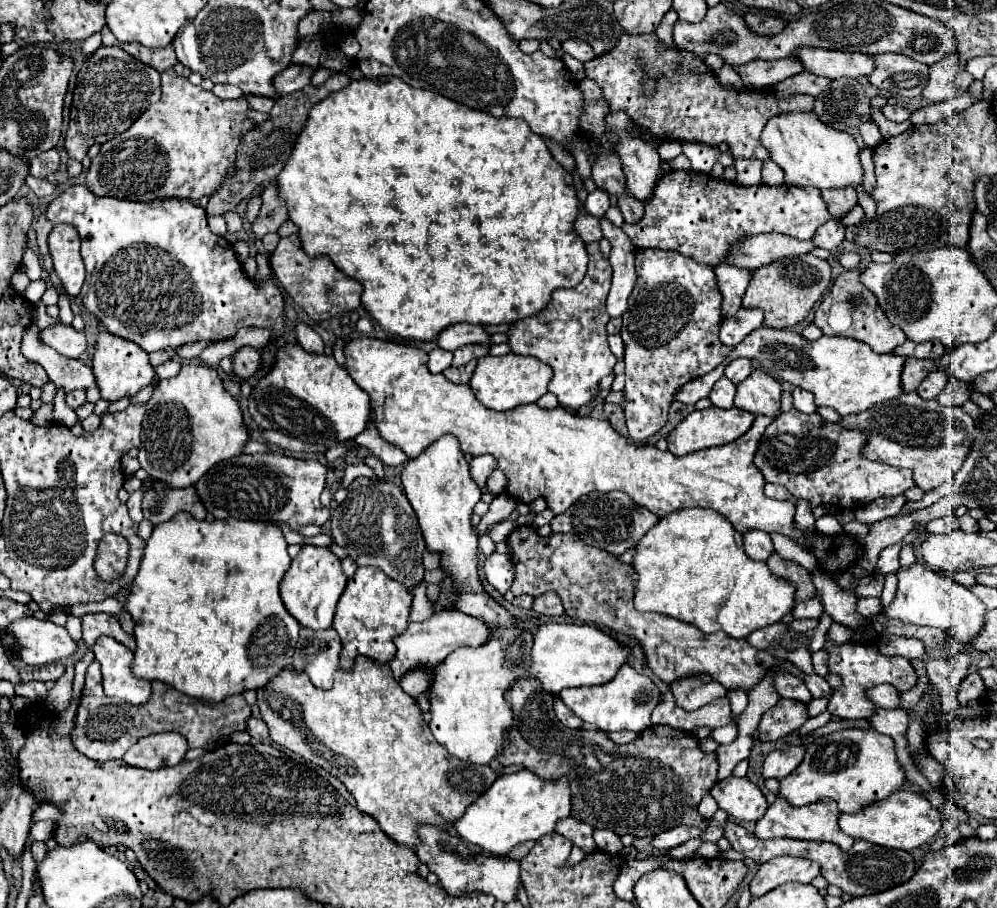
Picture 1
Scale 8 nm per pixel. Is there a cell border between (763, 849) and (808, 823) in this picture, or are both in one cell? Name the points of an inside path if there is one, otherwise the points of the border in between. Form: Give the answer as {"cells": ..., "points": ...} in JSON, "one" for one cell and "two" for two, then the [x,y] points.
{"cells":"two","points":[[754,833],[758,838],[763,839],[791,838],[831,842],[837,844],[843,851],[850,850],[855,839]]}

